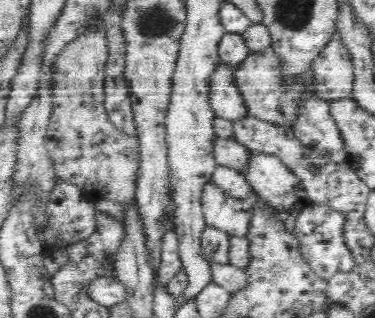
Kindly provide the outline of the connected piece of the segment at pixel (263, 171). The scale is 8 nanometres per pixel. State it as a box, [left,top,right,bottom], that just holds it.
[245,152,312,216]

